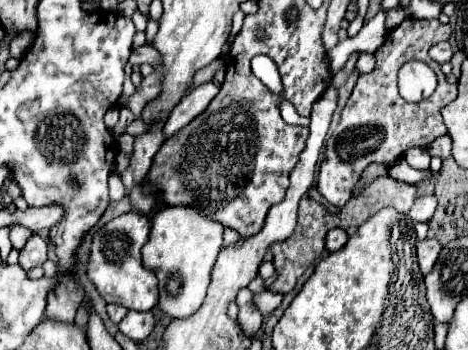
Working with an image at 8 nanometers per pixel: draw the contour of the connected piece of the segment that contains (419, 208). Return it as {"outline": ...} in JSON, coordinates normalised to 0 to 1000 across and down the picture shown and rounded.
{"outline":[[[895,557],[891,574],[882,580],[878,603],[874,603],[874,620],[887,637],[912,637],[925,620],[929,591],[934,591],[934,563],[929,557]]]}

